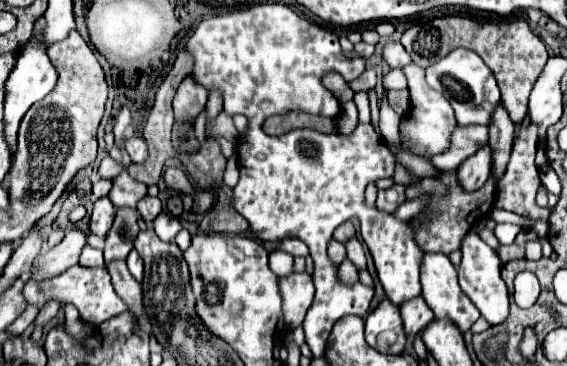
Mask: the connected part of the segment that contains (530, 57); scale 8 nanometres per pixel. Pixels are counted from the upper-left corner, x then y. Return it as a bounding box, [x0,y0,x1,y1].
[401,17,547,123]

